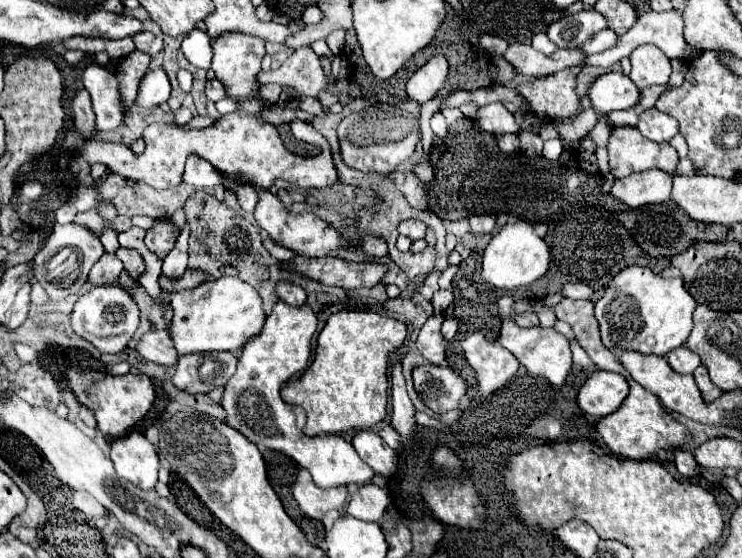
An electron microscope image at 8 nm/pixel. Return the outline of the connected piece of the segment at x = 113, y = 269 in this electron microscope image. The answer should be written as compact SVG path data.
M103 254L101 260L91 268L89 272L89 282L93 286L107 286L107 284L115 284L119 274L123 270L121 260L115 254Z

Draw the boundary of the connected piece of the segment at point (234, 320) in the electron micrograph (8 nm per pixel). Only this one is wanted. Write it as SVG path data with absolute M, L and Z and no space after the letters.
M221 276L217 280L203 282L193 290L171 290L169 296L175 310L171 336L179 354L239 350L249 338L261 334L265 324L265 310L259 292L239 278Z

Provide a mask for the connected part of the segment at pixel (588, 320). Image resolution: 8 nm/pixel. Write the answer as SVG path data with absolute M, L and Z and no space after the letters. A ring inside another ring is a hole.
M563 298L557 306L555 306L555 314L559 320L565 320L571 324L575 338L579 340L581 348L589 354L589 358L603 370L611 370L611 372L619 372L623 376L627 376L629 372L621 366L621 362L611 354L611 350L607 350L601 344L599 338L599 324L593 316L593 302L591 300L571 300L571 298Z

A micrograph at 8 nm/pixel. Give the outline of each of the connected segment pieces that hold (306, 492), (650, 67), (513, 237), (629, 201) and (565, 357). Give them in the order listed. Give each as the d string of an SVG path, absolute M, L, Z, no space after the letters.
M301 470L297 476L297 482L293 484L293 496L297 500L297 504L301 506L301 510L313 518L313 520L321 520L325 516L325 512L337 508L341 510L345 506L347 500L347 486L341 488L319 488L311 474L307 470Z
M653 44L637 46L631 52L631 80L639 88L647 88L653 84L665 84L671 76L671 60Z
M517 220L517 222L509 222L503 228L499 228L489 246L485 248L483 254L483 270L481 276L485 282L489 282L491 286L499 288L499 290L513 290L513 288L521 288L521 286L529 286L531 282L539 280L547 268L549 268L549 248L543 242L543 238L539 238L533 230L533 226L525 220Z
M645 170L621 180L615 180L611 194L635 210L647 204L659 204L671 200L671 174L663 170Z
M505 320L498 340L533 376L544 378L553 388L561 388L565 384L565 378L573 366L573 358L569 350L569 340L555 328L521 328L513 320Z

